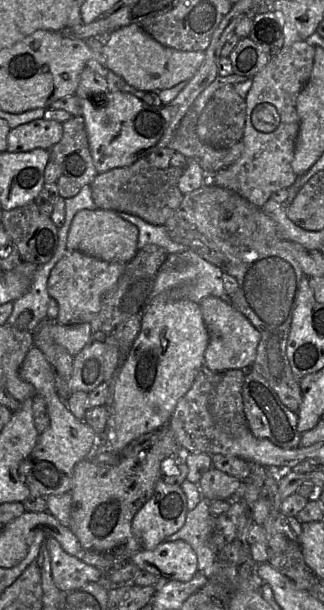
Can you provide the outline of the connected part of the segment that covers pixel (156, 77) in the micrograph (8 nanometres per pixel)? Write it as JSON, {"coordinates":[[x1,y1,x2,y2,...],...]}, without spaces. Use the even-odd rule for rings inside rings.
{"coordinates":[[131,24,104,37,103,53,110,71,144,91,161,91,191,79,205,59,205,51,179,51,157,42,140,25]]}

